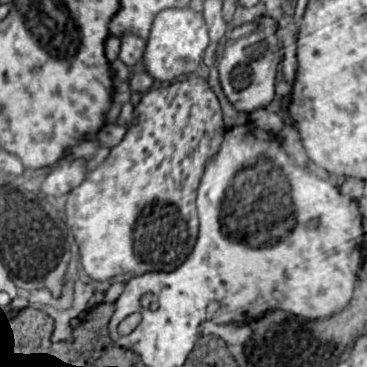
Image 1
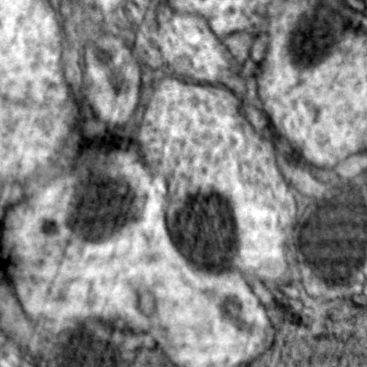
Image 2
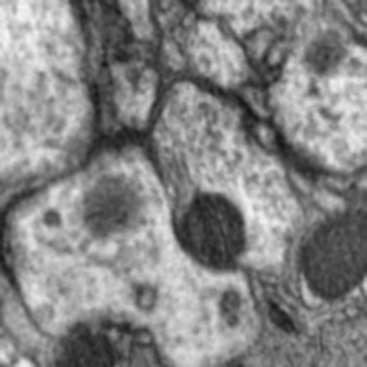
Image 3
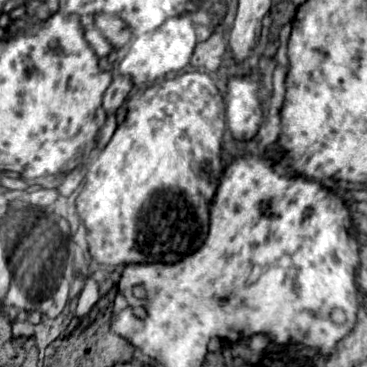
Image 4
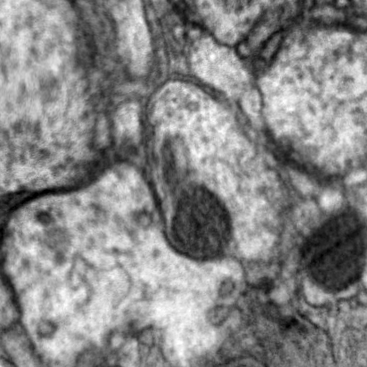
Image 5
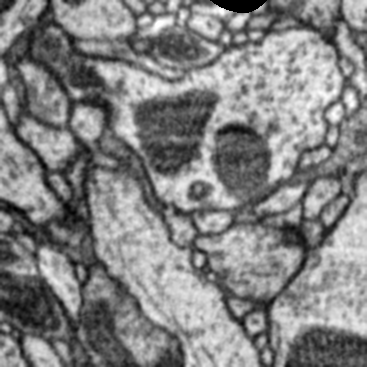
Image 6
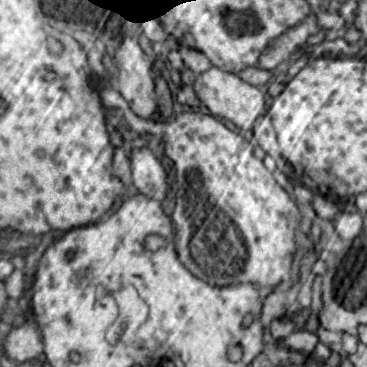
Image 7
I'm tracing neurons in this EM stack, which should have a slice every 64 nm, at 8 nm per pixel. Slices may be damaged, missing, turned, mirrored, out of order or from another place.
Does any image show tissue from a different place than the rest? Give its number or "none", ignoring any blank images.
6

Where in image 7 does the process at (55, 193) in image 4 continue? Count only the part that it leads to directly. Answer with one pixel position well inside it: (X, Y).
(349, 226)

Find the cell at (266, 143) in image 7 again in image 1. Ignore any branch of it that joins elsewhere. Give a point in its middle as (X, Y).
(141, 81)

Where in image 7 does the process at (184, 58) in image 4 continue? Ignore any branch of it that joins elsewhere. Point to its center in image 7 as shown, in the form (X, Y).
(226, 95)

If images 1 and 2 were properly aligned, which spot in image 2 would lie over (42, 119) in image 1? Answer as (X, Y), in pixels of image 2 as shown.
(318, 122)

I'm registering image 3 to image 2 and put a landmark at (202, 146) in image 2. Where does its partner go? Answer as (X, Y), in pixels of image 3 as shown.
(207, 157)

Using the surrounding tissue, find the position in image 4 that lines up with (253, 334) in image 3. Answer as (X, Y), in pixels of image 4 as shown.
(113, 330)

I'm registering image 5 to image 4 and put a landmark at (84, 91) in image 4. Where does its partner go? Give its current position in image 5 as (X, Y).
(282, 85)

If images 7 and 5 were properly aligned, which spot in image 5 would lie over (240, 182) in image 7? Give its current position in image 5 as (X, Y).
(218, 153)

